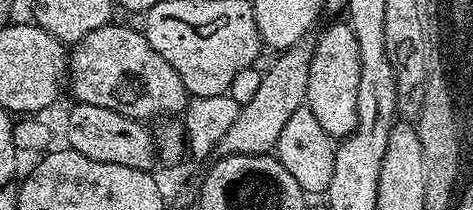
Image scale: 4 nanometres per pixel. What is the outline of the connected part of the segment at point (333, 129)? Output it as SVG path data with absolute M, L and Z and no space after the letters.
M347 22L332 24L314 40L316 49L310 62L310 86L306 107L318 118L322 130L339 142L358 126L358 78L360 51L352 25Z

